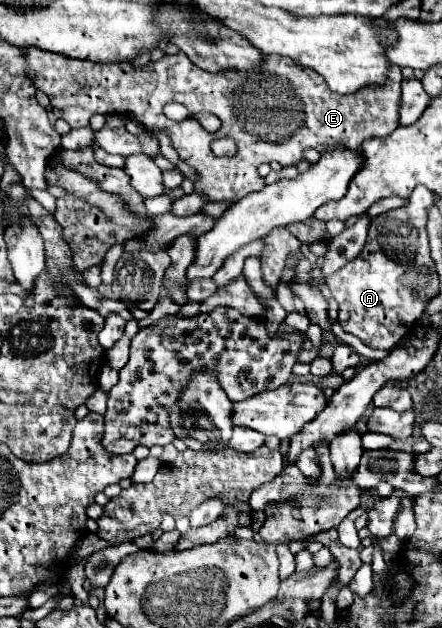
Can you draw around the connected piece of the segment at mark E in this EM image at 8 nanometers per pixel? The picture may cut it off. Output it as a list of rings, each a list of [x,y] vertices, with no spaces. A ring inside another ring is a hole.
[[[28,49],[26,53],[28,59],[28,77],[36,85],[36,89],[44,91],[50,97],[50,105],[58,107],[64,111],[62,119],[70,123],[72,129],[86,127],[90,117],[94,113],[118,113],[118,115],[128,115],[142,123],[146,129],[154,127],[164,127],[170,131],[172,145],[178,151],[180,159],[188,163],[196,171],[196,181],[194,181],[194,191],[206,197],[210,203],[222,203],[222,201],[238,201],[240,197],[248,193],[260,191],[264,188],[265,181],[258,173],[258,165],[278,161],[282,167],[286,165],[296,165],[304,159],[306,149],[316,149],[320,153],[332,151],[338,145],[344,145],[346,149],[356,151],[364,139],[372,137],[386,137],[398,127],[398,107],[400,107],[400,83],[402,83],[402,73],[400,67],[392,65],[388,71],[388,81],[382,87],[370,87],[362,89],[360,93],[352,93],[348,97],[340,97],[340,93],[332,93],[328,85],[324,85],[324,79],[312,71],[304,69],[302,65],[296,65],[296,61],[288,57],[276,57],[270,55],[266,57],[262,69],[242,73],[242,71],[226,71],[226,73],[204,73],[204,69],[192,65],[184,53],[178,55],[164,55],[156,63],[148,63],[144,67],[134,69],[128,61],[122,63],[112,63],[112,65],[100,65],[94,61],[72,61],[70,57],[60,57],[58,53],[44,53],[40,49]],[[166,103],[182,103],[190,115],[184,121],[172,121],[164,115],[164,105]],[[206,111],[214,113],[220,121],[222,127],[216,133],[208,133],[200,121],[194,117],[196,113]],[[230,137],[234,139],[238,153],[236,157],[216,157],[210,149],[212,139],[222,139]]]

